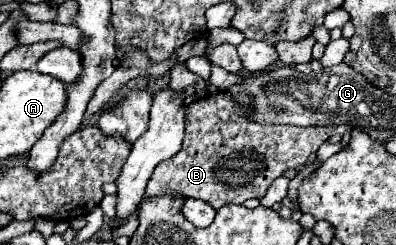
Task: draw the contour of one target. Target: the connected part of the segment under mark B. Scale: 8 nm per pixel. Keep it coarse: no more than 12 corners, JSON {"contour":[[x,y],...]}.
{"contour":[[228,92],[186,106],[146,194],[264,198],[330,126],[262,126]]}

